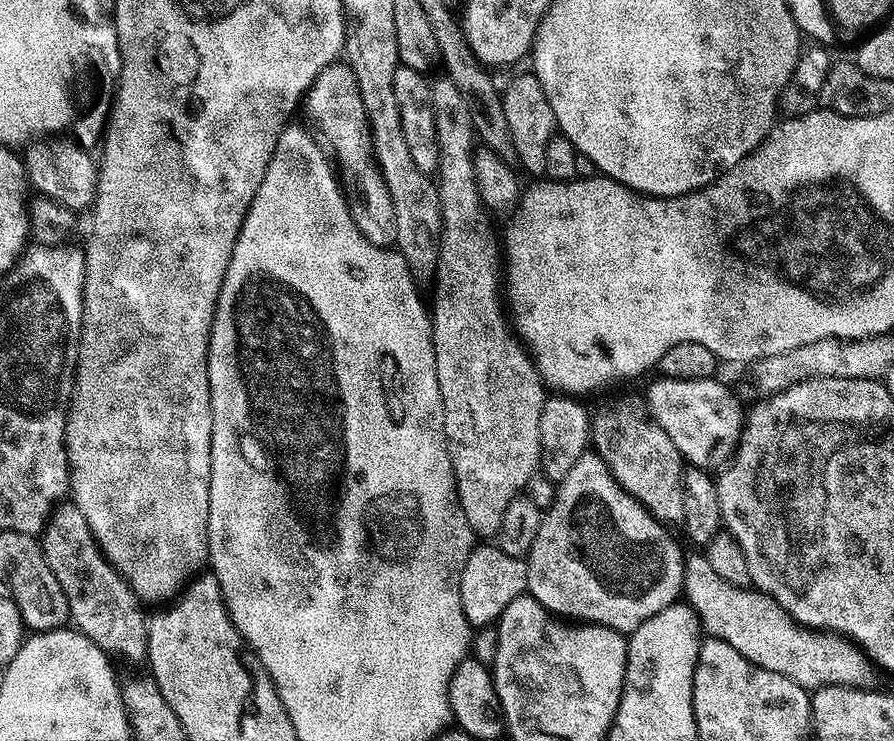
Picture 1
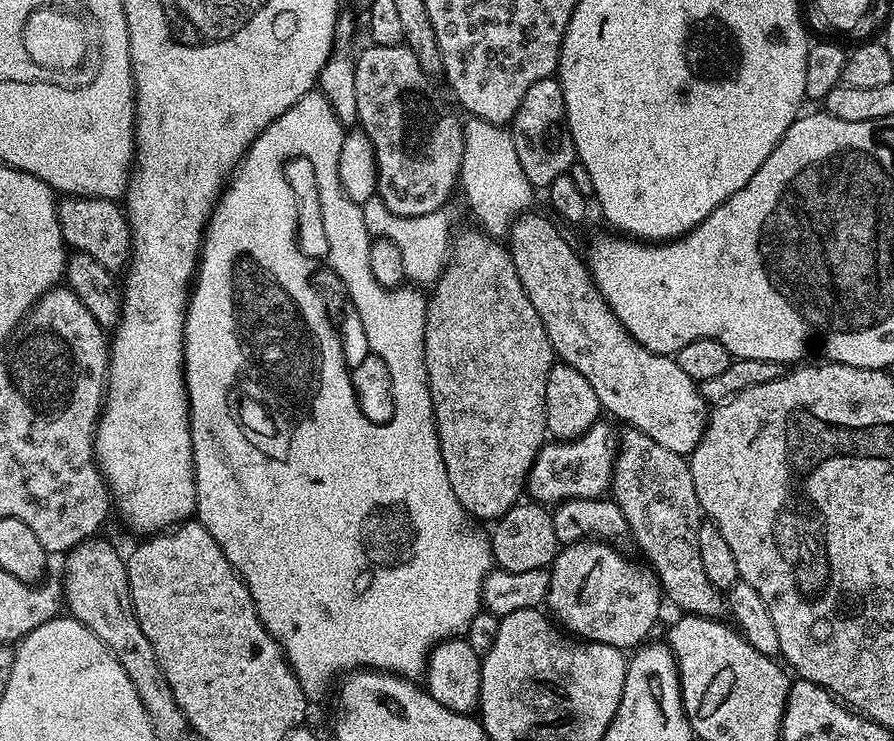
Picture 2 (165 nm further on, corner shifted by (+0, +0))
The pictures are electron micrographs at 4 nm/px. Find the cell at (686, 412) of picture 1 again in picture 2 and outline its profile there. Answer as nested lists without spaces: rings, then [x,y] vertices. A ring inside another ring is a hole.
[[[529,210],[523,216],[517,216],[511,228],[506,233],[506,247],[508,253],[512,256],[514,262],[514,270],[518,270],[518,278],[522,282],[522,290],[526,290],[526,298],[530,298],[530,306],[534,306],[534,310],[538,310],[538,318],[542,318],[542,326],[546,326],[546,334],[552,343],[552,351],[563,363],[570,365],[574,370],[578,370],[578,374],[582,374],[582,378],[586,378],[586,382],[590,382],[590,386],[594,386],[594,394],[598,394],[598,402],[601,409],[605,413],[608,412],[612,416],[617,416],[623,423],[630,428],[638,429],[642,434],[646,434],[650,438],[654,438],[654,442],[658,442],[662,446],[666,446],[666,450],[674,450],[674,454],[687,457],[698,446],[698,442],[706,429],[709,427],[708,411],[710,405],[700,393],[697,381],[690,378],[690,374],[686,374],[686,370],[682,370],[682,366],[678,366],[678,362],[671,356],[663,356],[662,354],[654,354],[650,350],[646,350],[646,346],[642,346],[629,332],[626,326],[622,326],[622,322],[618,322],[618,318],[610,310],[610,306],[602,298],[602,294],[596,289],[596,284],[592,280],[592,274],[588,270],[588,265],[574,249],[568,245],[568,240],[547,220],[544,216],[535,216],[535,211]]]

